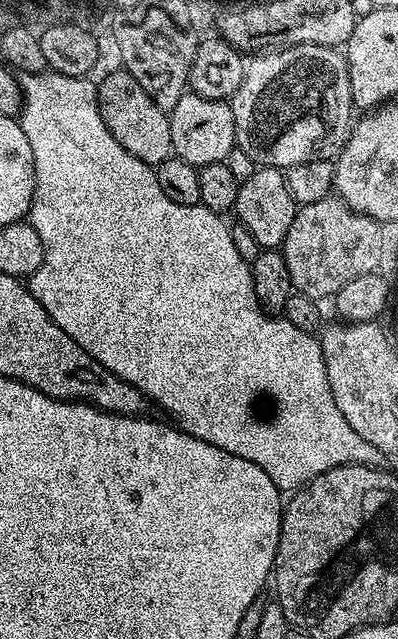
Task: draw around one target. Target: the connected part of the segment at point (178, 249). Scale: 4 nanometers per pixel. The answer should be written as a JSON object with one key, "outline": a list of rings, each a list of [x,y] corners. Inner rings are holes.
{"outline":[[[51,70],[34,72],[20,80],[24,107],[21,108],[18,119],[20,129],[26,134],[26,142],[30,142],[36,171],[30,223],[34,230],[38,230],[38,238],[42,238],[44,247],[42,266],[38,266],[36,273],[27,281],[27,286],[34,298],[42,302],[42,310],[46,310],[52,321],[66,330],[66,334],[70,334],[70,338],[74,338],[74,342],[78,342],[78,346],[82,346],[82,350],[90,354],[90,358],[94,358],[106,370],[118,374],[118,378],[130,382],[130,386],[138,389],[151,403],[153,400],[162,411],[169,412],[173,416],[171,419],[183,426],[190,435],[218,446],[218,450],[226,450],[238,458],[246,458],[246,462],[254,462],[254,466],[262,466],[262,470],[270,474],[277,489],[299,490],[318,474],[338,468],[341,461],[372,460],[375,464],[381,464],[381,455],[360,440],[354,426],[350,426],[350,422],[342,418],[338,402],[334,402],[319,339],[311,332],[298,330],[298,326],[279,315],[269,315],[264,311],[255,296],[250,264],[243,260],[234,246],[229,221],[224,221],[227,219],[221,213],[210,211],[204,204],[179,204],[166,198],[166,190],[162,190],[156,177],[156,168],[142,162],[142,158],[134,158],[134,154],[130,154],[126,146],[122,146],[122,142],[118,142],[118,138],[110,134],[100,113],[100,103],[96,97],[97,85],[90,81],[91,79],[83,76],[63,76],[61,72]]]}

